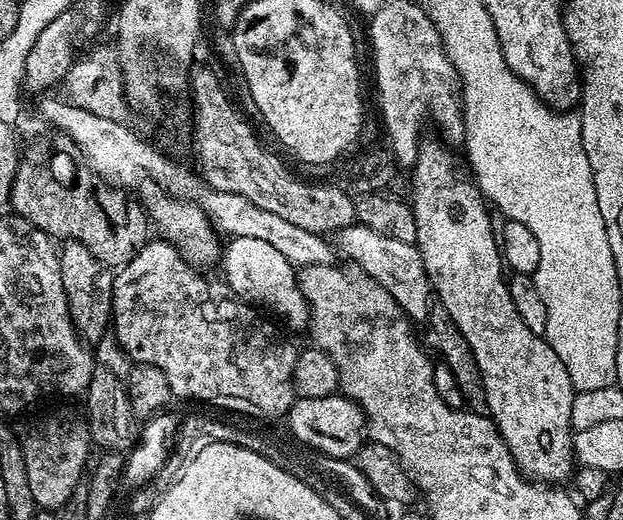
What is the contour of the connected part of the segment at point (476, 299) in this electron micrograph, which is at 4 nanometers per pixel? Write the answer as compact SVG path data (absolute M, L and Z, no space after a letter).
M421 142L416 162L410 171L413 175L410 202L414 221L418 225L415 245L420 250L428 282L439 306L444 307L454 325L462 329L462 337L466 337L474 353L474 361L478 361L478 369L486 385L488 415L506 441L518 470L525 477L545 485L563 484L560 482L564 478L567 480L574 471L574 432L570 426L574 388L570 373L566 373L566 365L562 365L562 360L558 358L558 353L554 353L548 340L538 333L530 333L522 317L518 317L510 297L502 247L497 232L492 232L486 200L471 178L463 179L460 176L455 157L443 147L443 142L440 143Z

